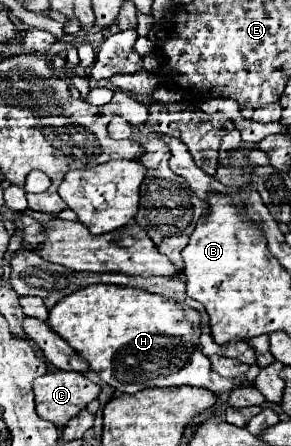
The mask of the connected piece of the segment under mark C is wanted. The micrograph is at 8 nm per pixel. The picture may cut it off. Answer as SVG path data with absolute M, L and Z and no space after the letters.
M53 371L37 377L33 395L37 415L45 421L65 427L65 423L83 411L99 395L99 385L89 381L83 373Z

